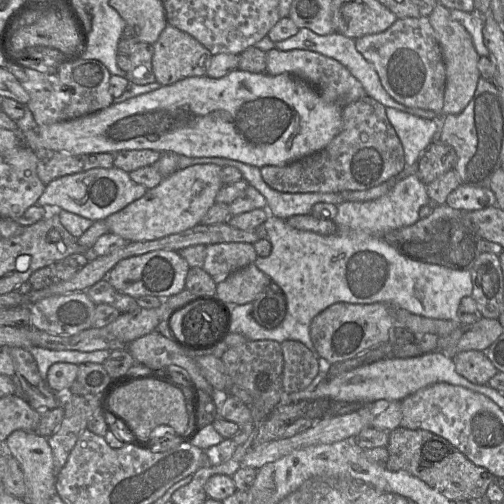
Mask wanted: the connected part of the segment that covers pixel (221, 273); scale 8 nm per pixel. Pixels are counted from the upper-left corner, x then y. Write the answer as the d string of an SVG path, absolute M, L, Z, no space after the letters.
M231 242L207 245L203 269L216 284L233 272L254 263L256 251L251 243Z

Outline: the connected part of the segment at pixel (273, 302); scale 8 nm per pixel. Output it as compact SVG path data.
M273 281L253 301L252 316L265 329L276 328L286 314L286 298Z

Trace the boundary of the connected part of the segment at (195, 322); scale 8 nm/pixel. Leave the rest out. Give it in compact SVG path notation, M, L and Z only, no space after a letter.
M204 302L186 307L170 317L169 327L176 338L181 336L180 326L187 344L205 348L215 344L225 334L228 318L216 304Z

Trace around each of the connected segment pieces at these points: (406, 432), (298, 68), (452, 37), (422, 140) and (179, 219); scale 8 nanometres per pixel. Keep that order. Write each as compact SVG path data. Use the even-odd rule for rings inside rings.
M400 426L390 431L386 448L389 455L385 467L388 470L407 472L457 502L486 498L489 485L497 479L486 468L472 463L448 440L427 430Z
M309 50L267 51L266 72L270 75L289 74L314 87L327 101L344 107L365 96L362 84L339 61Z
M437 3L429 15L430 24L436 34L443 53L446 70L446 87L444 92L443 115L459 114L469 104L474 96L481 74L478 69L478 55L471 35L456 20L450 18L450 9Z
M386 107L385 112L403 146L406 165L413 165L432 143L435 122L391 107Z
M196 164L175 171L156 187L147 189L141 198L108 216L104 221L109 232L127 242L141 242L157 240L198 225L215 203L216 195L223 186L221 170L215 164Z

